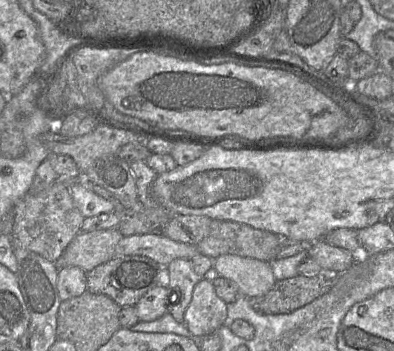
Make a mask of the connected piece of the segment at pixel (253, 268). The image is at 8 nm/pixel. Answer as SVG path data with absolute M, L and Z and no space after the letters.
M224 254L214 259L218 276L234 281L240 294L248 298L265 295L276 283L269 262L233 254Z

